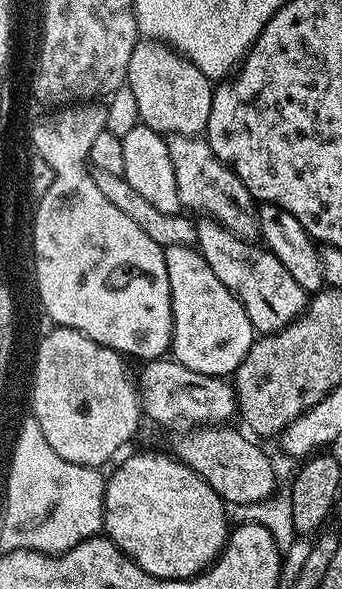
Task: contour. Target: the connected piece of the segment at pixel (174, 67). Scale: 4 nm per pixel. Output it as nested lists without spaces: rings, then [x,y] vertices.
[[[152,39],[138,40],[125,79],[131,95],[135,95],[135,103],[139,103],[140,124],[162,135],[178,137],[195,137],[208,130],[214,82],[172,45]]]

